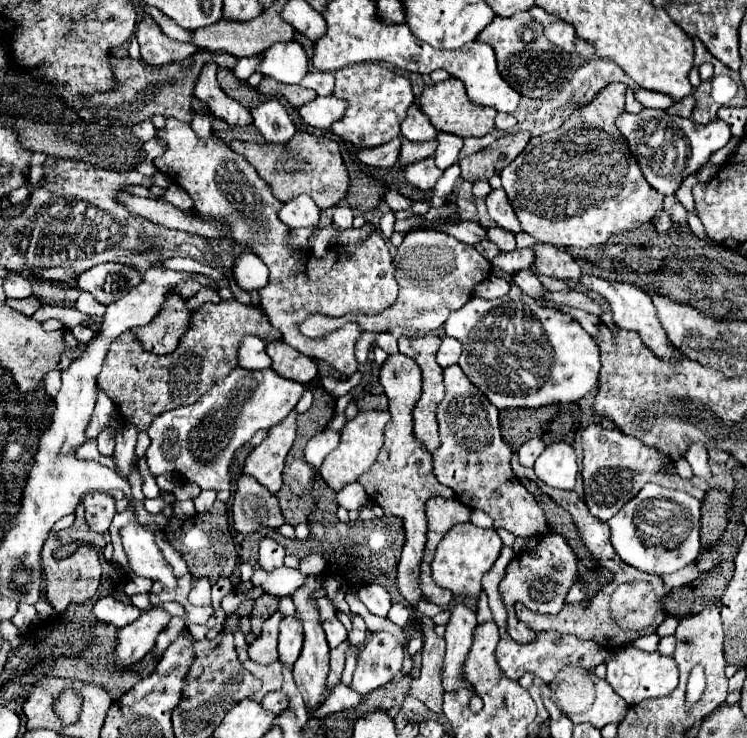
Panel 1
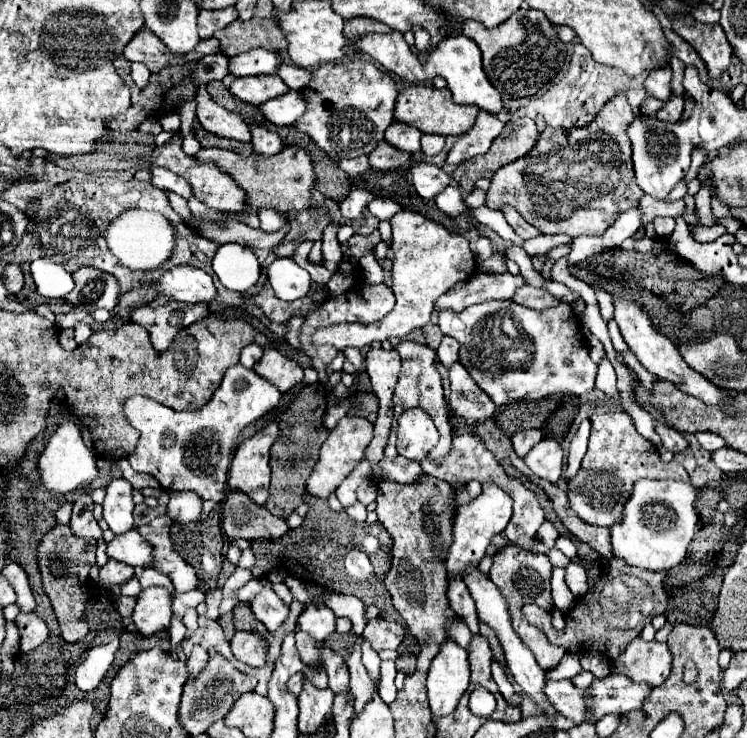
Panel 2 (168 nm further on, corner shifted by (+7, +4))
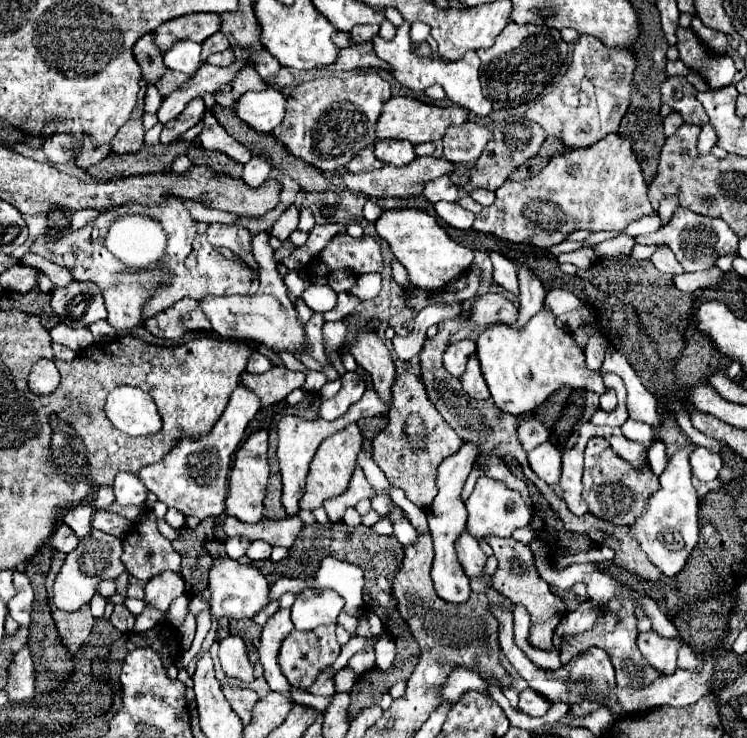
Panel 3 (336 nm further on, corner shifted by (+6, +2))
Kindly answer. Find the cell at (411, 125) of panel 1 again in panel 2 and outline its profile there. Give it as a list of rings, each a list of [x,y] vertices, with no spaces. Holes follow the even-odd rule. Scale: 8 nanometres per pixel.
[[[392,123],[386,133],[384,133],[384,141],[404,153],[410,155],[418,155],[420,153],[420,131],[412,129],[410,125],[404,123]]]

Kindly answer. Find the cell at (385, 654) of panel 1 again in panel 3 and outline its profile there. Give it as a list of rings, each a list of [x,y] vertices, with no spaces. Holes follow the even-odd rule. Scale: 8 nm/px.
[[[333,625],[317,631],[293,631],[279,651],[279,665],[293,687],[309,687],[319,669],[333,665],[339,657],[339,643]]]

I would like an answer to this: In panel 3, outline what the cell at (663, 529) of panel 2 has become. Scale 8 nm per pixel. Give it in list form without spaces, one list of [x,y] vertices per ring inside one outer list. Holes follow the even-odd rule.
[[[689,443],[685,449],[677,451],[671,457],[667,469],[659,477],[659,481],[661,481],[659,491],[655,491],[647,499],[645,511],[639,515],[639,519],[635,523],[629,525],[629,537],[633,541],[637,541],[639,549],[643,553],[647,553],[649,561],[657,569],[661,569],[663,575],[667,575],[667,577],[677,575],[685,567],[685,563],[687,563],[693,547],[697,545],[697,537],[699,537],[699,517],[697,517],[699,497],[697,497],[697,491],[695,491],[695,487],[691,483],[691,465],[689,465],[689,455],[691,455],[693,449],[695,449],[695,445]],[[667,531],[677,531],[681,535],[681,541],[683,541],[681,549],[667,549],[665,547],[663,535]]]

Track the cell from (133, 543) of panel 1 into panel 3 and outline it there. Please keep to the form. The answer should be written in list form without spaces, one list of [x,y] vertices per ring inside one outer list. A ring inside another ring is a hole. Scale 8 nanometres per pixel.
[[[119,473],[113,483],[117,505],[139,505],[147,497],[145,485],[133,473]]]

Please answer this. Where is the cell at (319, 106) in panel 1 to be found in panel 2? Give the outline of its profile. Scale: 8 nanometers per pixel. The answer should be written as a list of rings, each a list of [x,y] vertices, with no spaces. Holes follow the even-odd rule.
[[[290,91],[286,95],[260,103],[258,109],[264,115],[264,119],[274,125],[292,125],[292,121],[304,115],[304,99],[298,91]]]

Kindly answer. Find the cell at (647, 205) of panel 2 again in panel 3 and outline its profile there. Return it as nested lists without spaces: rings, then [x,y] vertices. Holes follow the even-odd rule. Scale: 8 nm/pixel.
[[[619,233],[617,237],[603,241],[595,247],[595,253],[599,257],[617,257],[617,255],[629,255],[631,249],[635,245],[635,237],[627,235],[627,233]]]

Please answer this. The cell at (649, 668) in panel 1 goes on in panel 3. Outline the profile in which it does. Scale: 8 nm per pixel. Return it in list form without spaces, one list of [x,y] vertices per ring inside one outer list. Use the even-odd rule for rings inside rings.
[[[655,631],[639,633],[637,647],[647,663],[663,675],[671,675],[677,669],[677,639],[659,637]]]

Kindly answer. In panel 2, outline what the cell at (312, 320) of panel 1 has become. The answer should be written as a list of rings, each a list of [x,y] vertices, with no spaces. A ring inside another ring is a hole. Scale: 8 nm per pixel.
[[[398,211],[390,217],[392,225],[392,249],[396,253],[392,267],[392,291],[396,297],[396,307],[382,321],[360,325],[360,323],[340,323],[314,333],[316,343],[330,343],[336,349],[358,347],[366,349],[374,341],[406,337],[412,329],[424,327],[434,313],[436,297],[444,295],[452,285],[474,275],[474,255],[468,247],[468,239],[454,235],[440,223],[426,219],[414,211]]]

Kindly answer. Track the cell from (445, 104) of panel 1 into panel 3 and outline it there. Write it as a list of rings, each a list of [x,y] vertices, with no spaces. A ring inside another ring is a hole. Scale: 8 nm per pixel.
[[[391,97],[383,107],[381,119],[377,121],[377,137],[379,139],[405,139],[417,145],[425,141],[439,141],[443,139],[447,127],[461,125],[465,121],[469,121],[469,113],[457,105],[437,107],[437,105],[429,105],[413,97]]]

